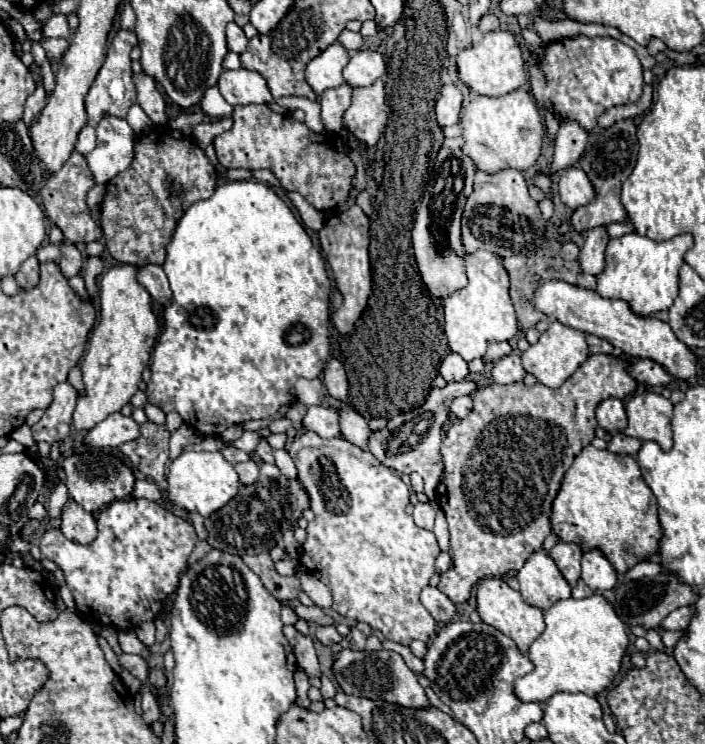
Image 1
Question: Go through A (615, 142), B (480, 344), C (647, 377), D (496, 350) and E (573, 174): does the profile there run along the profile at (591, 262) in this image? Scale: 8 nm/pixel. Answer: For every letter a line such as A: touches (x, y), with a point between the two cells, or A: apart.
A: touches (592, 229)
B: apart
C: apart
D: apart
E: apart

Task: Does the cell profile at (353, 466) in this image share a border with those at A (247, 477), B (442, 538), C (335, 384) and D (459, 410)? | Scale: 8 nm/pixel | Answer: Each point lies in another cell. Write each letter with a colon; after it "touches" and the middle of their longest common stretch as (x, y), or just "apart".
A: apart
B: touches (436, 540)
C: apart
D: apart

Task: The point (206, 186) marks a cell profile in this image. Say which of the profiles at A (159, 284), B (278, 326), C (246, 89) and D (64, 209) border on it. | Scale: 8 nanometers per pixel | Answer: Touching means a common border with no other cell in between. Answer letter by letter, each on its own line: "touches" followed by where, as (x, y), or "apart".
A: touches (149, 262)
B: touches (182, 215)
C: apart
D: touches (102, 230)

